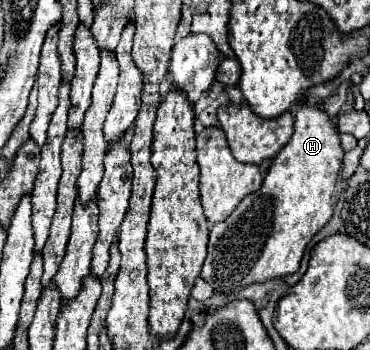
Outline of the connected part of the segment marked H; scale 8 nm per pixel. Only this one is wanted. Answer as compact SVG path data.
M308 103L300 105L294 121L294 133L290 141L276 155L262 187L256 193L248 195L226 221L216 223L212 227L208 257L204 261L200 277L208 281L216 293L232 293L254 283L264 283L268 279L282 279L286 275L296 273L306 245L330 221L334 213L342 159L344 159L344 151L340 147L340 133L334 129L332 119L320 107L310 107Z

